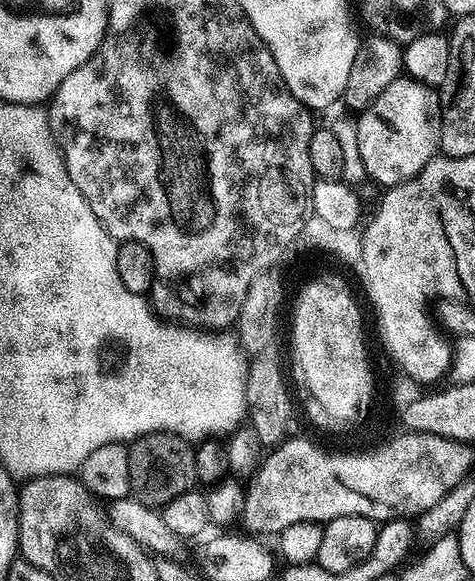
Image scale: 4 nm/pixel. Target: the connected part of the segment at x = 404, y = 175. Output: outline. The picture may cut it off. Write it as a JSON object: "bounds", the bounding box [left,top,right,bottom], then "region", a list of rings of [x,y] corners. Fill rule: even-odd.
{"bounds":[355,75,440,187],"region":[[[401,75],[359,117],[360,121],[355,122],[358,131],[358,155],[362,155],[362,167],[366,167],[369,182],[377,181],[380,187],[401,185],[418,175],[422,167],[426,167],[426,163],[430,163],[437,156],[440,148],[440,99],[433,86]]]}

